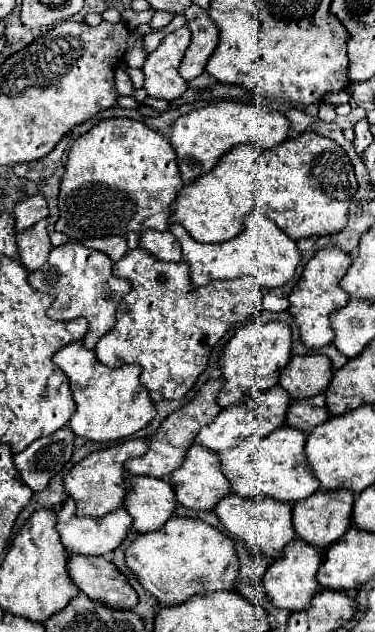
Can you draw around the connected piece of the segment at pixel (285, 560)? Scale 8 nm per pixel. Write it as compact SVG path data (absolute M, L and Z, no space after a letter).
M299 538L289 542L285 546L283 554L267 568L267 572L263 576L263 588L267 594L267 602L275 608L283 608L289 612L299 612L299 610L307 608L311 596L317 592L315 574L317 574L319 564L321 564L321 556L313 546L305 544Z

